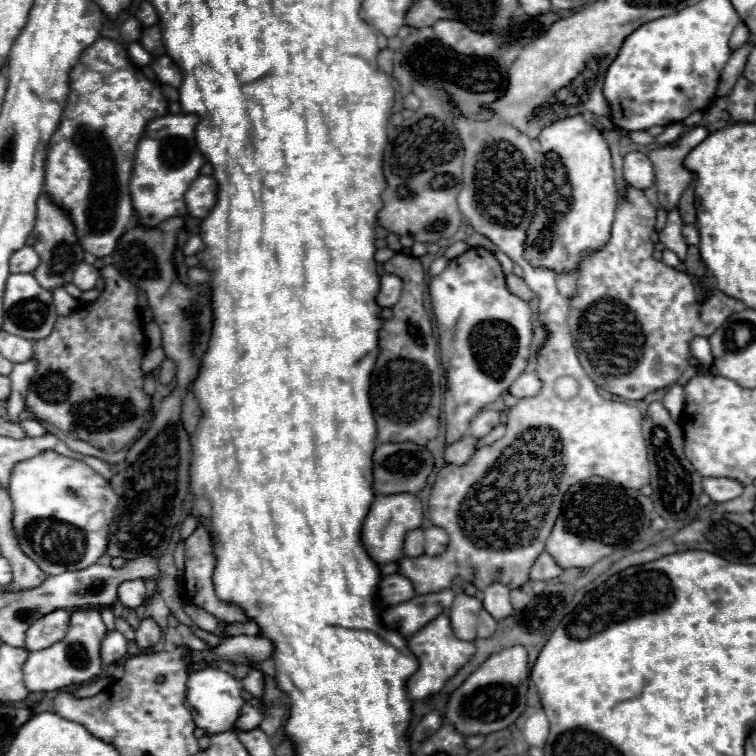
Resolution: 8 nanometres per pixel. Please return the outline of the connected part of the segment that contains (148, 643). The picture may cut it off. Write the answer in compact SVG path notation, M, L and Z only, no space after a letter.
M142 619L140 627L136 629L134 641L140 649L150 649L150 647L158 645L160 637L162 637L162 629L156 625L156 621L154 619Z

